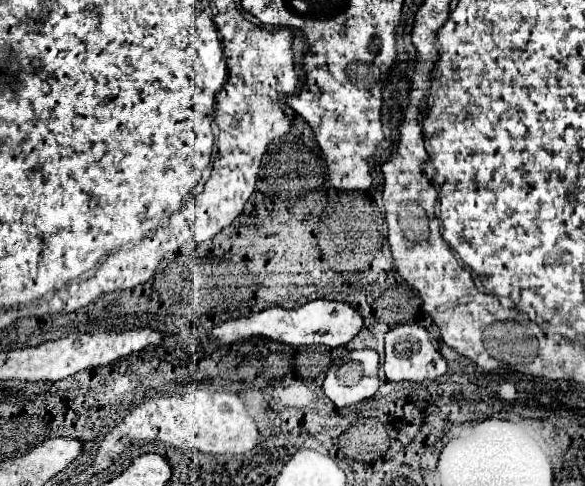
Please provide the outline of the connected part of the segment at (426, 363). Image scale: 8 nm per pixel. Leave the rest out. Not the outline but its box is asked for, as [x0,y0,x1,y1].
[384,324,446,382]

